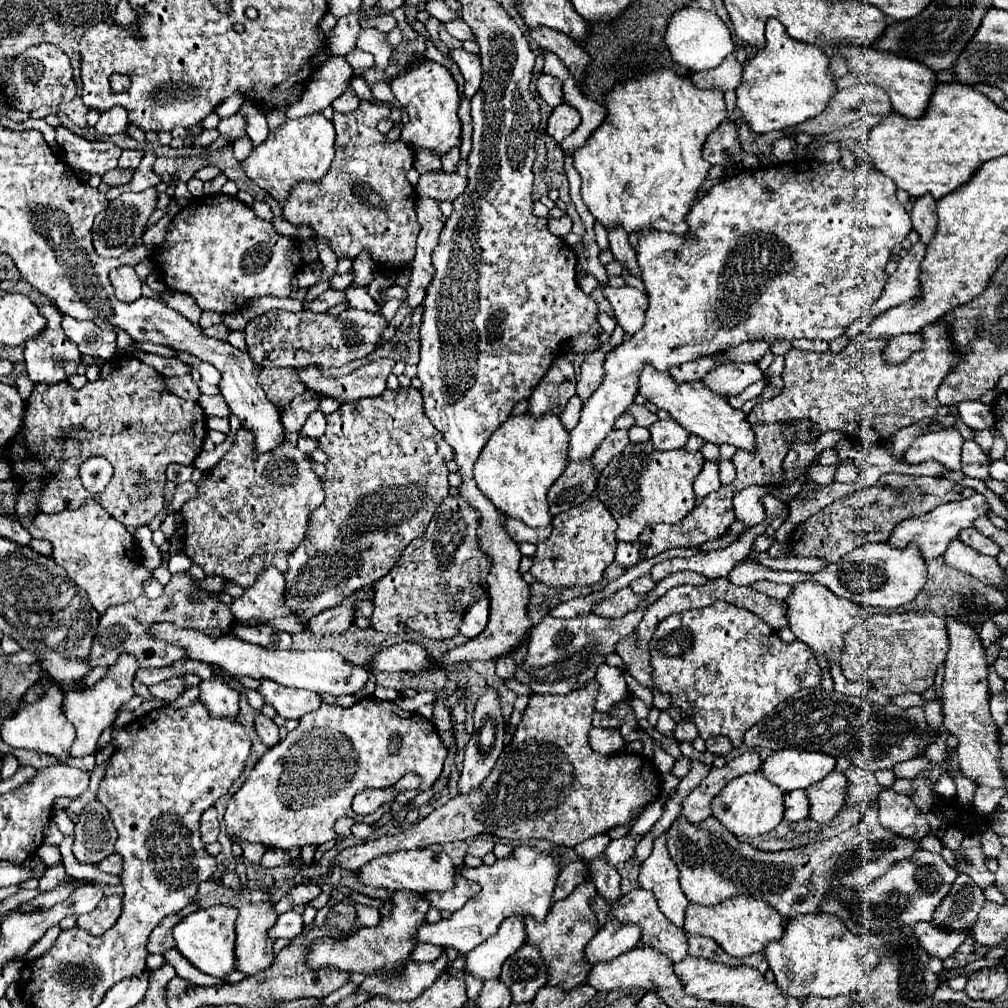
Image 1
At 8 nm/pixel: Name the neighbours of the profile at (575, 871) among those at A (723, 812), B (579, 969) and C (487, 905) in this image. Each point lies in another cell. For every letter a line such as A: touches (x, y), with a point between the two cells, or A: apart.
A: apart
B: touches (571, 893)
C: touches (554, 886)

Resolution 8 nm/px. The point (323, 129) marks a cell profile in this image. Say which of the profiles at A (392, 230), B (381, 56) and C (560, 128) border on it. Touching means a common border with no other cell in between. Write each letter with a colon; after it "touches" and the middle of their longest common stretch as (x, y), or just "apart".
A: touches (328, 168)
B: apart
C: apart

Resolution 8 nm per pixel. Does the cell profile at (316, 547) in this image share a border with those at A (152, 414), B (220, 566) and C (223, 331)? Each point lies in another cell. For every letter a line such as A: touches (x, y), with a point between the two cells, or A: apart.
A: apart
B: touches (307, 524)
C: apart

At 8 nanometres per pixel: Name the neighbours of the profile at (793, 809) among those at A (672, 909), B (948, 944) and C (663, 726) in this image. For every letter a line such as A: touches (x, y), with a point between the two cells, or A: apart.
A: apart
B: apart
C: apart

